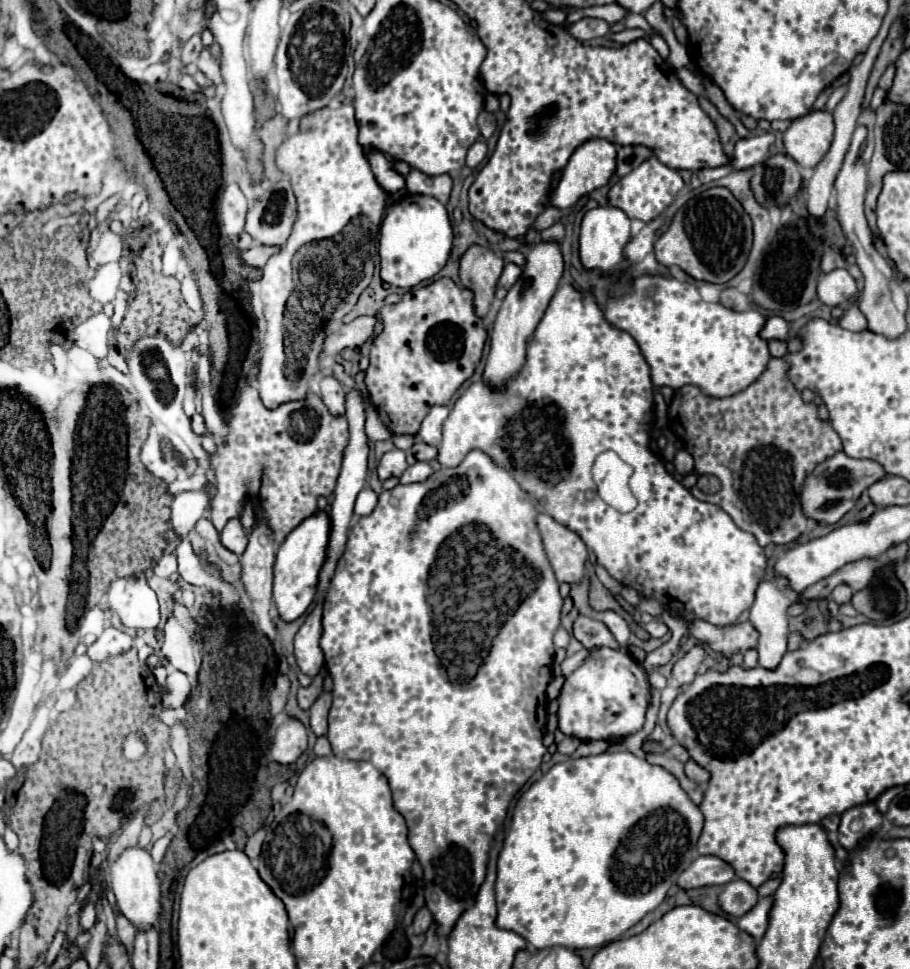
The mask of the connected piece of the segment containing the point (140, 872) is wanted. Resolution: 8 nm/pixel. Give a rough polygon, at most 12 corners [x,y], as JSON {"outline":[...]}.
{"outline":[[130,848],[108,866],[120,912],[140,932],[160,918],[158,864]]}

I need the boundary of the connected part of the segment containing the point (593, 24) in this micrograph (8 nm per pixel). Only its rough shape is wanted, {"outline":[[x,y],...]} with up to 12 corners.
{"outline":[[582,18],[568,30],[578,40],[608,32],[608,22]]}

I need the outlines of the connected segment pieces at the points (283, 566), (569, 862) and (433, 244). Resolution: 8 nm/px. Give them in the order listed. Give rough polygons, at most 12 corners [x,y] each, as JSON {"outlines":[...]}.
{"outlines":[[[330,516],[302,520],[274,564],[274,602],[290,622],[314,600]],[[628,750],[516,802],[496,924],[594,948],[698,858],[700,808]],[[396,200],[380,228],[380,276],[414,288],[452,248],[442,202]]]}

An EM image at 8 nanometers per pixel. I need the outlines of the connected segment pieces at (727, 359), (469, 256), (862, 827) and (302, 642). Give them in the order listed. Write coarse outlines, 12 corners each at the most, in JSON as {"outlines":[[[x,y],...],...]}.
{"outlines":[[[642,276],[604,318],[654,386],[724,398],[766,368],[758,310]],[[482,246],[460,260],[478,318],[490,310],[504,260]],[[872,802],[840,816],[838,840],[846,850],[858,846],[882,824]],[[322,600],[294,638],[300,670],[316,676],[324,666],[318,646]]]}

